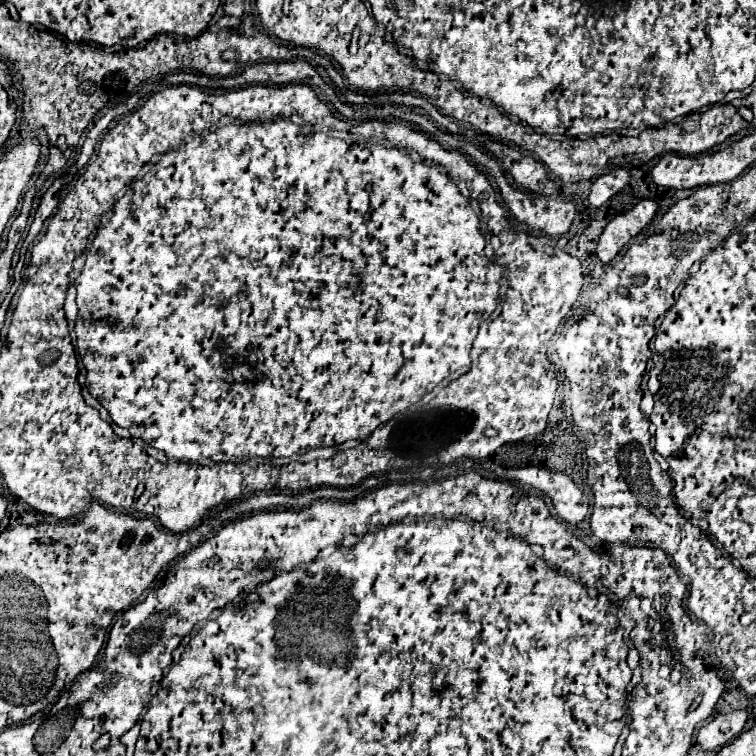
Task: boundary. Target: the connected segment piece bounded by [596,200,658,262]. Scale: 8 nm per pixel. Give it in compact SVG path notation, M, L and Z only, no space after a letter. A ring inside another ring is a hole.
M640 200L634 208L624 214L618 214L602 232L596 254L602 262L610 262L638 232L642 232L652 218L656 216L656 200Z

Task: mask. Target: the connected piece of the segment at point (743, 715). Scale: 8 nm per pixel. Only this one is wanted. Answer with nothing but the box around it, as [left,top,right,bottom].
[698,710,748,750]

